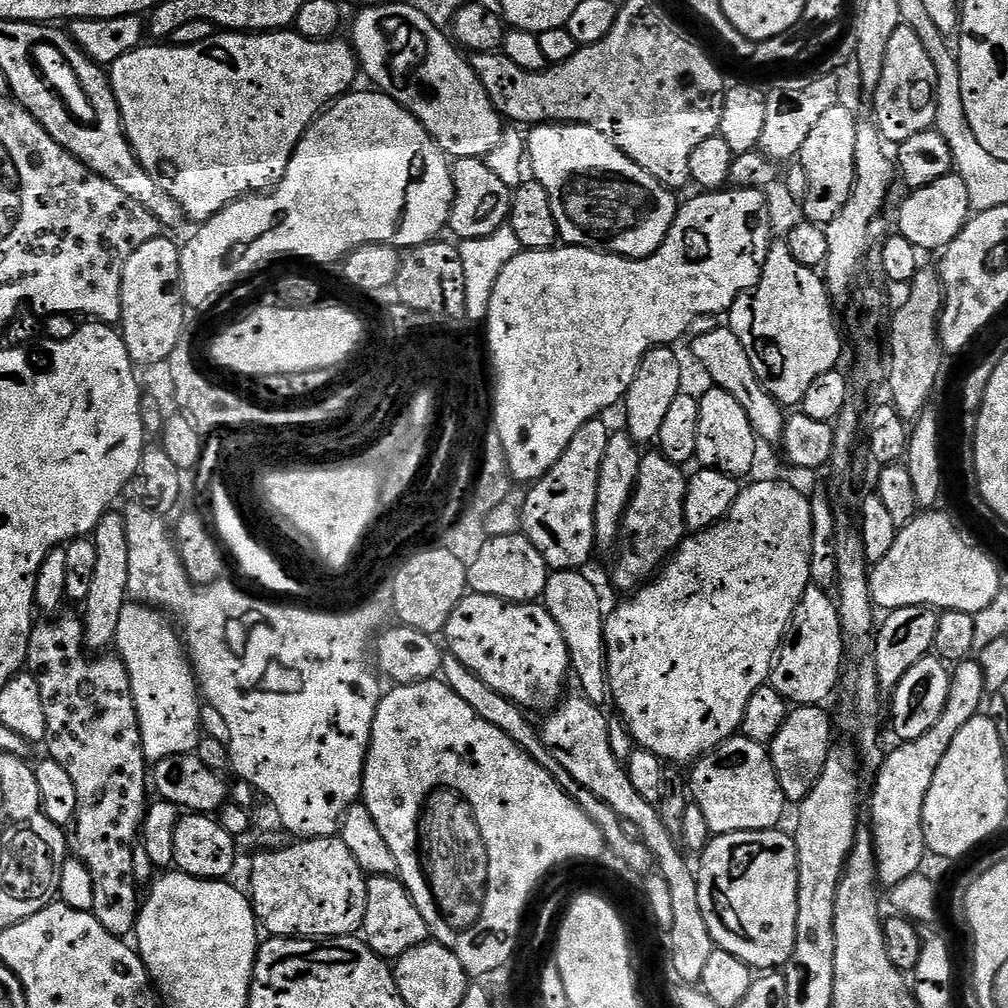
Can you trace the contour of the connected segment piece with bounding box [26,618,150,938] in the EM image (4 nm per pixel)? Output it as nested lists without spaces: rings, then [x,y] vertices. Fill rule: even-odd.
[[[52,618],[49,624],[37,623],[33,627],[26,668],[42,689],[42,706],[46,706],[47,755],[58,762],[58,766],[64,767],[66,774],[70,774],[78,794],[78,810],[74,821],[76,833],[70,836],[70,852],[90,872],[94,888],[91,913],[106,930],[110,930],[110,934],[128,938],[136,931],[136,917],[141,906],[138,896],[136,900],[138,887],[134,882],[132,861],[138,837],[144,827],[144,813],[150,803],[150,768],[144,759],[130,678],[119,655],[100,654],[97,660],[84,656],[84,625],[79,619],[56,619],[60,618]]]

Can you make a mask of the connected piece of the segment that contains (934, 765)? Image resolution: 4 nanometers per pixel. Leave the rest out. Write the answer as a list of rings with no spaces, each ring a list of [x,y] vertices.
[[[979,659],[959,661],[951,669],[951,674],[950,698],[946,698],[946,710],[942,710],[942,718],[938,718],[938,722],[934,722],[934,726],[930,726],[922,738],[897,743],[897,748],[885,755],[874,774],[876,785],[872,788],[870,831],[872,844],[876,847],[876,874],[881,885],[893,886],[921,871],[920,863],[926,857],[922,810],[926,806],[930,782],[934,782],[934,770],[938,770],[938,762],[946,758],[946,750],[950,750],[954,734],[958,734],[958,730],[962,730],[970,718],[982,712],[980,703],[986,697],[986,689]]]

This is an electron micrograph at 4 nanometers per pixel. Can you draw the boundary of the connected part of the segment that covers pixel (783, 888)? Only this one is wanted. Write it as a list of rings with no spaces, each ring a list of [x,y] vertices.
[[[780,831],[713,835],[707,848],[698,856],[698,902],[702,906],[702,918],[706,918],[706,926],[710,929],[710,938],[719,951],[734,954],[734,958],[753,970],[783,969],[794,950],[794,934],[798,926],[796,841],[789,833],[787,836]]]

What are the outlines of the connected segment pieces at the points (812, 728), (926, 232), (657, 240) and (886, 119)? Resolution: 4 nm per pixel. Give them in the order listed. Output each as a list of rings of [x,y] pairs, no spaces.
[[[815,704],[796,706],[789,711],[786,722],[782,722],[782,730],[772,739],[770,755],[774,774],[778,778],[778,786],[782,786],[782,794],[789,805],[798,806],[814,790],[818,778],[822,774],[822,766],[826,766],[826,758],[830,754],[834,737],[832,737],[832,720],[824,713],[823,707]]]
[[[949,174],[921,188],[909,191],[900,204],[899,235],[905,236],[921,253],[939,253],[948,247],[970,219],[970,199],[962,178]]]
[[[541,124],[533,127],[529,132],[532,133],[527,133],[526,136],[526,160],[530,165],[531,175],[539,184],[546,186],[546,194],[550,194],[550,207],[554,209],[554,222],[558,222],[560,240],[565,245],[574,248],[590,248],[595,245],[599,251],[611,252],[613,256],[625,256],[631,260],[644,260],[659,250],[674,222],[678,207],[678,200],[672,197],[675,195],[669,189],[656,181],[649,172],[642,170],[642,166],[638,166],[626,154],[622,154],[622,150],[618,150],[618,146],[614,146],[614,142],[606,138],[606,134],[594,130],[588,124]]]
[[[901,23],[886,46],[886,66],[882,66],[882,82],[871,93],[876,128],[889,145],[899,146],[916,134],[933,131],[936,122],[936,75],[934,62],[922,46],[922,38],[908,24]]]

